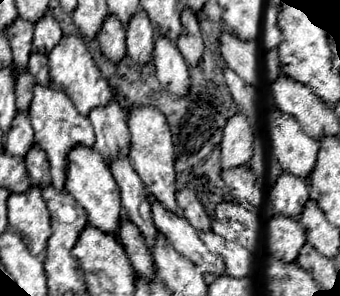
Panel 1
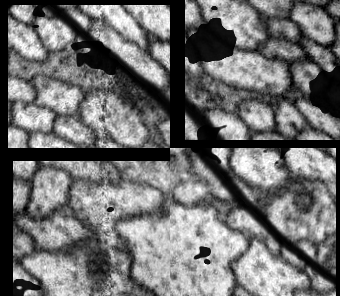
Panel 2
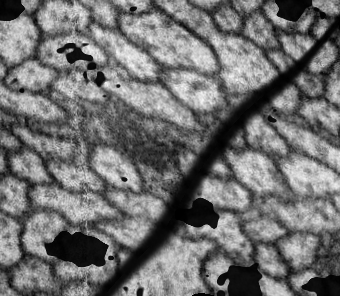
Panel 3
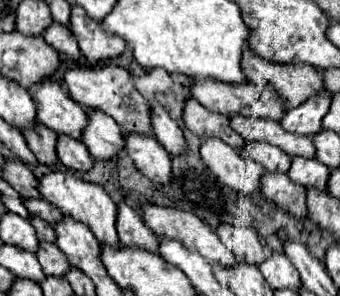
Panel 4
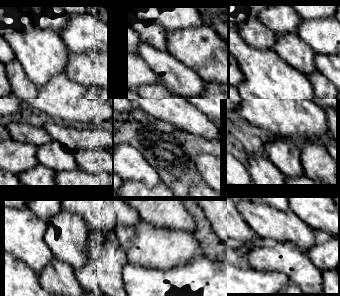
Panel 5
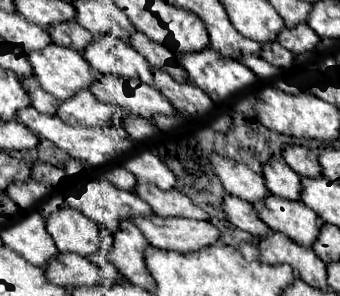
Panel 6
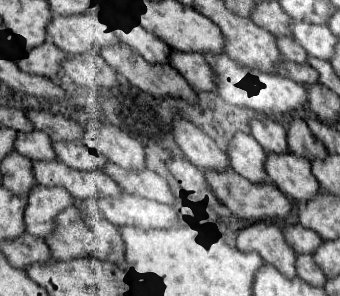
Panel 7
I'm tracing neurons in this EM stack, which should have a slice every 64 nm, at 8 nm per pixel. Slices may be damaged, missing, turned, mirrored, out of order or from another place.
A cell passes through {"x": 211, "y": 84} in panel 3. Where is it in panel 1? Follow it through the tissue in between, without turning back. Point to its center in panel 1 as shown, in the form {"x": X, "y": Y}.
{"x": 109, "y": 121}

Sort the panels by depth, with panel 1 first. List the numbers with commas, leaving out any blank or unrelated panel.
1, 6, 5, 3, 7, 4, 2

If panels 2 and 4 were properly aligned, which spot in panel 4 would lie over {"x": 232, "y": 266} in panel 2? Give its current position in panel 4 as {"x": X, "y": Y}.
{"x": 126, "y": 4}

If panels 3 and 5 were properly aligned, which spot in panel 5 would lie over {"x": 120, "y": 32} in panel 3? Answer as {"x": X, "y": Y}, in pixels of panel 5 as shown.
{"x": 159, "y": 44}

